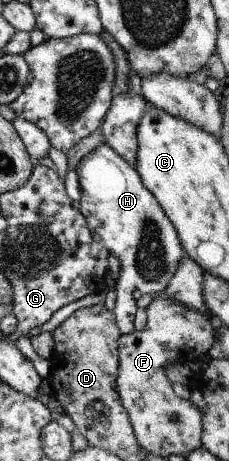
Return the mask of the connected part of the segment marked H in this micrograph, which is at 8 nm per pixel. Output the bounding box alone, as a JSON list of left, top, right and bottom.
[75,141,187,334]

